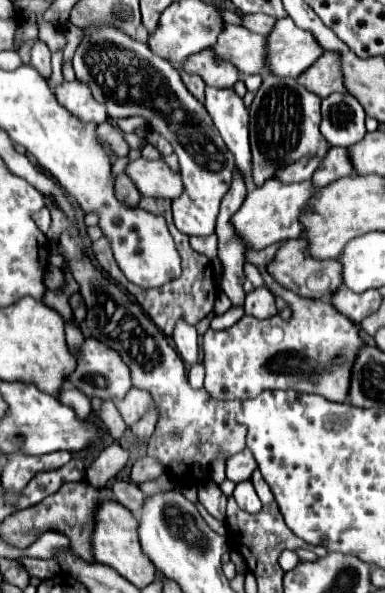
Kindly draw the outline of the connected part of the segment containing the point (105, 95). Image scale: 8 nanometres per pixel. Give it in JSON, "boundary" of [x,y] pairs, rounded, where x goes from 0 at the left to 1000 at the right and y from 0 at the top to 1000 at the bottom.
{"boundary":[[[268,42],[236,49],[236,66],[216,62],[216,69],[190,96],[190,116],[195,116],[200,133],[221,137],[236,147],[242,164],[262,177],[278,180],[278,191],[288,201],[345,197],[345,194],[382,197],[392,204],[392,218],[444,238],[455,258],[465,265],[465,282],[470,282],[470,295],[475,295],[475,309],[481,309],[475,329],[465,336],[449,336],[455,383],[481,396],[517,396],[517,400],[553,396],[564,359],[569,359],[569,342],[600,312],[610,272],[605,272],[600,255],[590,255],[590,245],[579,241],[569,221],[558,221],[558,211],[548,207],[548,197],[538,194],[538,184],[475,143],[465,120],[429,99],[392,93],[392,83],[377,73],[330,66],[330,59],[319,59],[288,46],[268,46]]]}

